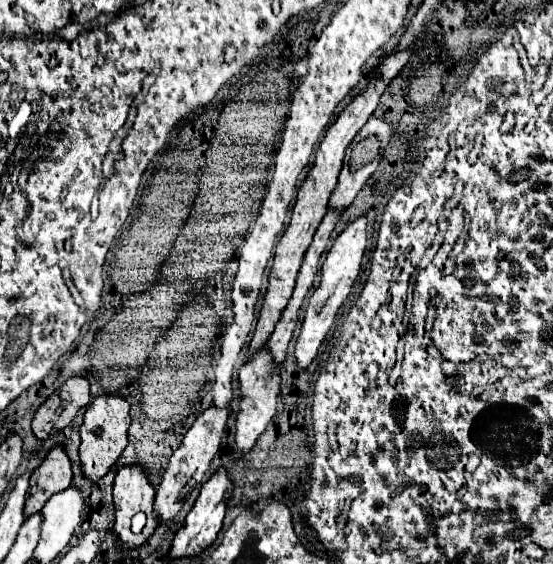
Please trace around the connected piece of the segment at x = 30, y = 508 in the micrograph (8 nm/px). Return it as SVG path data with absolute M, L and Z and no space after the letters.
M55 446L47 454L43 464L31 474L31 486L35 486L37 492L25 504L25 510L23 510L25 518L39 512L55 492L61 492L63 488L71 486L71 478L73 478L71 460L67 458L61 446Z

